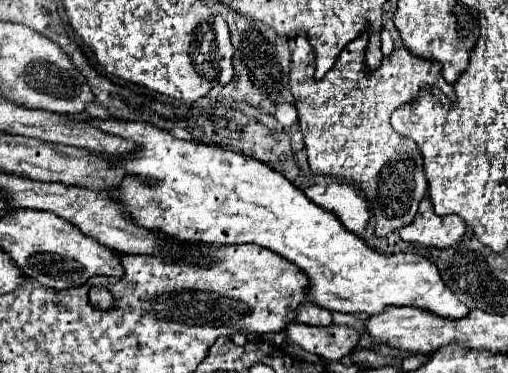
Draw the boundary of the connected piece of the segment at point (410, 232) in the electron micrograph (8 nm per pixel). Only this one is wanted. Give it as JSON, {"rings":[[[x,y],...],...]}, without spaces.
{"rings":[[[428,197],[422,199],[418,215],[414,221],[400,229],[400,237],[404,241],[416,241],[430,247],[450,247],[454,245],[466,231],[466,223],[458,215],[436,215],[432,201]]]}

